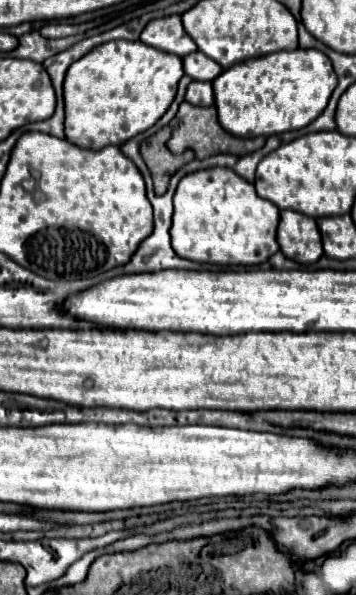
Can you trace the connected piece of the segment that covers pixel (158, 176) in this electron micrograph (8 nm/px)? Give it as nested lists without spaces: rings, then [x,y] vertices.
[[[164,126],[162,130],[158,130],[156,134],[152,134],[150,138],[146,138],[142,144],[140,144],[140,154],[152,174],[152,180],[154,180],[154,190],[156,194],[164,194],[166,188],[168,188],[168,182],[170,182],[170,176],[182,166],[188,162],[190,158],[190,152],[186,154],[180,154],[180,156],[174,156],[166,142],[170,138],[170,126]]]

